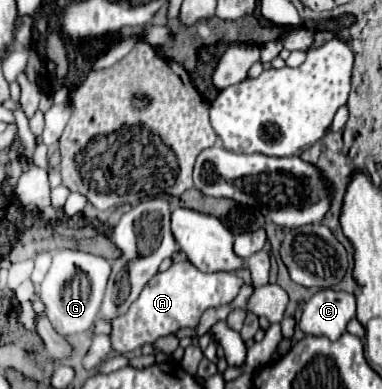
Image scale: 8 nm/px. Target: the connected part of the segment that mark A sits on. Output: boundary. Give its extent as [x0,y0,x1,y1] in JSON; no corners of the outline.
[111,253,245,353]

